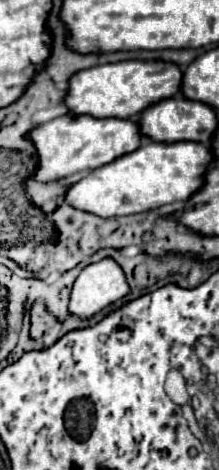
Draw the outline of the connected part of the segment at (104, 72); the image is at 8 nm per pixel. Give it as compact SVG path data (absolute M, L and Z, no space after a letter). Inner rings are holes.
M125 60L105 66L95 66L73 74L65 98L73 114L89 114L93 118L137 118L149 106L177 96L181 92L181 70L175 62L163 60Z

